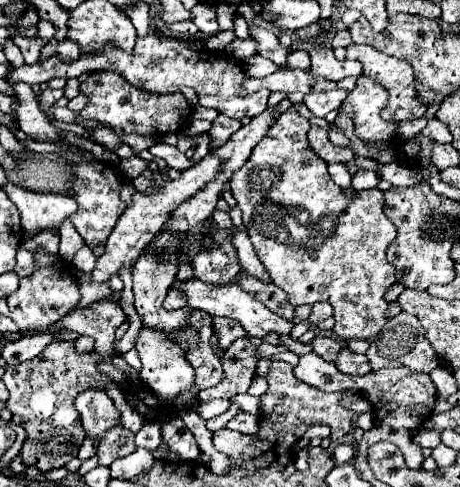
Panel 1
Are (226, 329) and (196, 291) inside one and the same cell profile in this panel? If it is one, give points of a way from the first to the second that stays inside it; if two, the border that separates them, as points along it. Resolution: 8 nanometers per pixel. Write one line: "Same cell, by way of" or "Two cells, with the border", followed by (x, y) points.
Two cells, with the border (210, 315), (217, 315), (220, 317), (235, 319), (245, 329), (246, 335)

